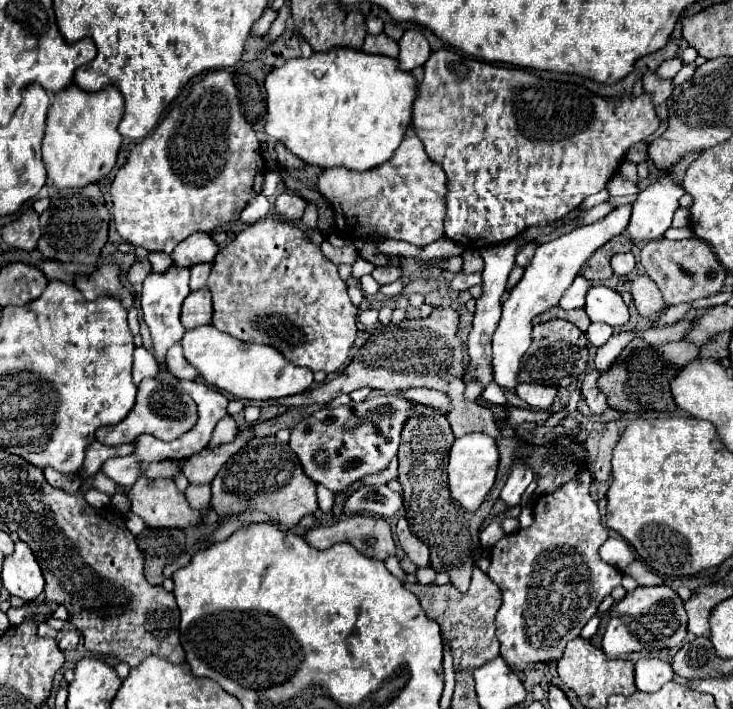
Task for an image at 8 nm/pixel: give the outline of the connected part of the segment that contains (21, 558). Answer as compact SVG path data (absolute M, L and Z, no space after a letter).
M15 541L13 555L5 557L1 579L9 595L21 597L27 603L35 601L43 593L45 585L41 567L29 545L23 541Z

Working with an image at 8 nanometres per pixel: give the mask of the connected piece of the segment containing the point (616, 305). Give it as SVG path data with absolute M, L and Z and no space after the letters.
M601 285L591 287L587 293L585 311L591 321L601 321L611 327L621 327L629 321L629 307L623 303L621 295Z

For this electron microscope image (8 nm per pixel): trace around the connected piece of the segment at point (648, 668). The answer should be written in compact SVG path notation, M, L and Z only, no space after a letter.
M641 659L635 663L635 685L643 693L655 693L671 681L673 669L661 659Z

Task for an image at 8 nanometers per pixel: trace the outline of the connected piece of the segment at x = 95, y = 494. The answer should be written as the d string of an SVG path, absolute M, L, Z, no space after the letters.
M89 489L89 491L85 493L85 499L87 499L87 503L91 503L93 507L105 507L105 505L111 503L111 497L105 495L105 493L101 493L101 491L97 491L97 489Z

